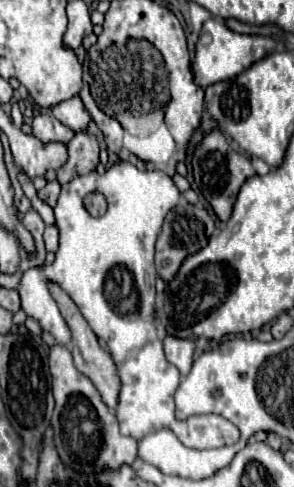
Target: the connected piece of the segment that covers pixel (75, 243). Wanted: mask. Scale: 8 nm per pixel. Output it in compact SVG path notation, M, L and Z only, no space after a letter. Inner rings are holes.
M128 161L112 165L104 175L92 171L62 185L60 201L54 207L56 227L60 231L56 261L22 273L18 293L24 313L36 319L42 331L50 333L58 345L68 345L70 329L60 317L58 305L52 301L46 285L48 281L58 283L74 299L96 337L108 337L106 347L120 373L130 355L158 337L154 243L166 213L176 207L178 199L180 191L170 175L162 171L140 171ZM92 191L104 193L108 201L108 211L102 217L92 217L84 209L82 199Z

